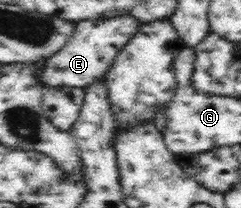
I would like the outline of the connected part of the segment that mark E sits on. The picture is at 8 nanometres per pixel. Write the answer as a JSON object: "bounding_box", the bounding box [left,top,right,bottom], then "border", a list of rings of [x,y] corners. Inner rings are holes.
{"bounding_box":[36,17,140,87],"border":[[[112,17],[112,19],[98,19],[98,21],[80,21],[76,23],[70,43],[66,43],[58,53],[46,59],[42,69],[36,71],[38,79],[46,87],[88,87],[94,81],[105,79],[118,53],[130,39],[138,33],[140,23],[132,17]]]}

